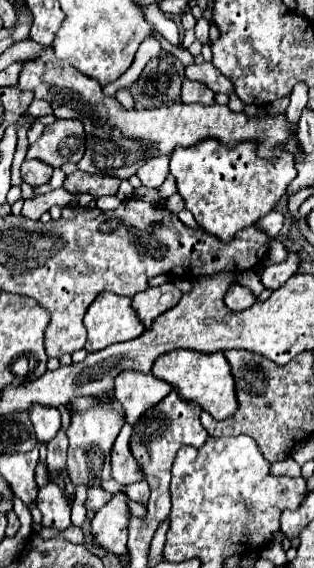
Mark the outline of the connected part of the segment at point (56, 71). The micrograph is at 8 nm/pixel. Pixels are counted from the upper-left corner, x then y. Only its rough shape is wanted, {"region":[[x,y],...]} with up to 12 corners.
{"region":[[46,49],[18,87],[86,129],[84,173],[128,179],[148,157],[218,139],[284,151],[284,115],[224,105],[126,111]]}

